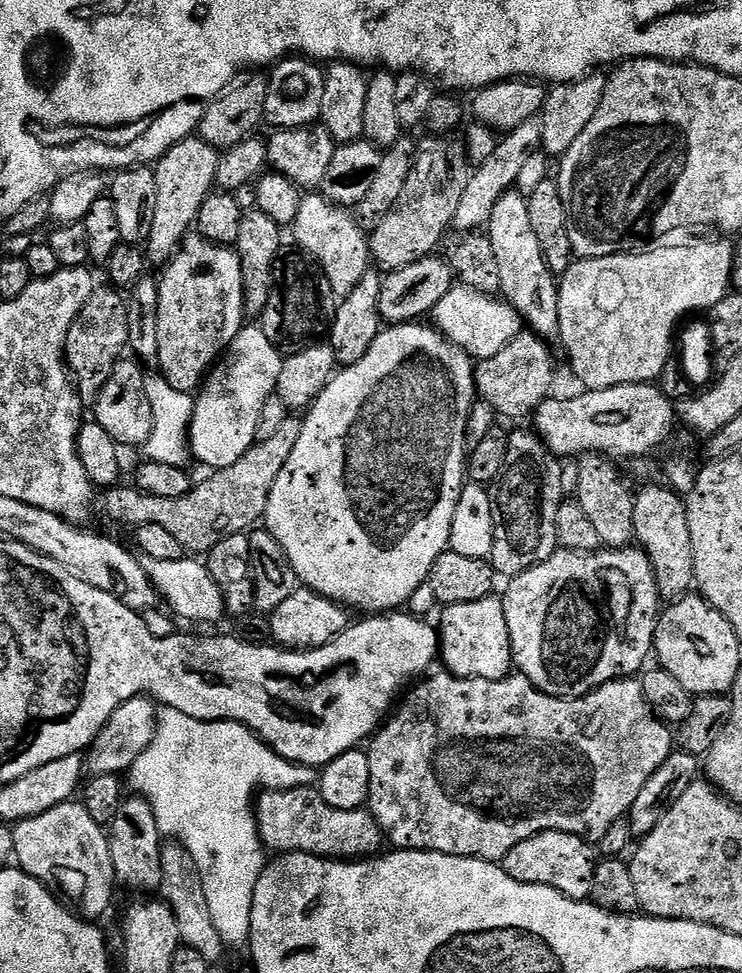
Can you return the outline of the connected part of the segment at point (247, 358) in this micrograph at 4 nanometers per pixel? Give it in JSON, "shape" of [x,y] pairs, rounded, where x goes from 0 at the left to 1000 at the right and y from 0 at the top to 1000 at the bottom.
{"shape":[[[329,335],[301,363],[296,378],[294,374],[282,381],[263,408],[253,438],[257,468],[263,472],[265,469],[280,483],[315,479],[315,475],[321,475],[321,471],[346,455],[348,425],[353,425],[358,409],[372,402],[379,373],[380,363],[368,356],[364,347],[358,347],[356,338]]]}

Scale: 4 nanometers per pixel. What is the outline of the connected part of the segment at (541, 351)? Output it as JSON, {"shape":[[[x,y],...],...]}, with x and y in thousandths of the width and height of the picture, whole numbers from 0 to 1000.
{"shape":[[[705,340],[687,356],[674,360],[664,368],[643,373],[640,391],[642,402],[670,429],[686,428],[690,432],[701,432],[705,428],[716,429],[732,411],[740,410],[747,393],[747,372],[741,357],[725,344],[716,340]]]}

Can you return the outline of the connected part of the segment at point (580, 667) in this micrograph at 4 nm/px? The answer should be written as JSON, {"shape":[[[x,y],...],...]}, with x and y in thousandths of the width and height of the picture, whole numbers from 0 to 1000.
{"shape":[[[861,561],[822,563],[795,568],[752,565],[745,571],[736,573],[736,578],[689,593],[683,600],[685,605],[677,608],[677,616],[682,627],[682,643],[687,647],[690,681],[694,690],[699,694],[708,695],[730,713],[745,715],[753,719],[778,719],[790,713],[795,713],[803,707],[810,707],[813,703],[821,703],[823,699],[856,696],[869,686],[867,682],[872,680],[873,674],[876,678],[880,673],[884,660],[884,640],[889,638],[892,618],[884,591],[881,590],[881,582],[876,578],[876,573],[868,568],[867,563]]]}

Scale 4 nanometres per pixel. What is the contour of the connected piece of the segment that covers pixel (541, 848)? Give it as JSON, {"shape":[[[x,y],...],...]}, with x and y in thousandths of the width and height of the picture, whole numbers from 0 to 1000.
{"shape":[[[726,855],[720,861],[709,861],[709,865],[698,865],[698,869],[679,880],[677,891],[698,906],[741,911],[763,923],[787,927],[798,920],[805,887],[799,868],[783,859],[767,855]]]}

